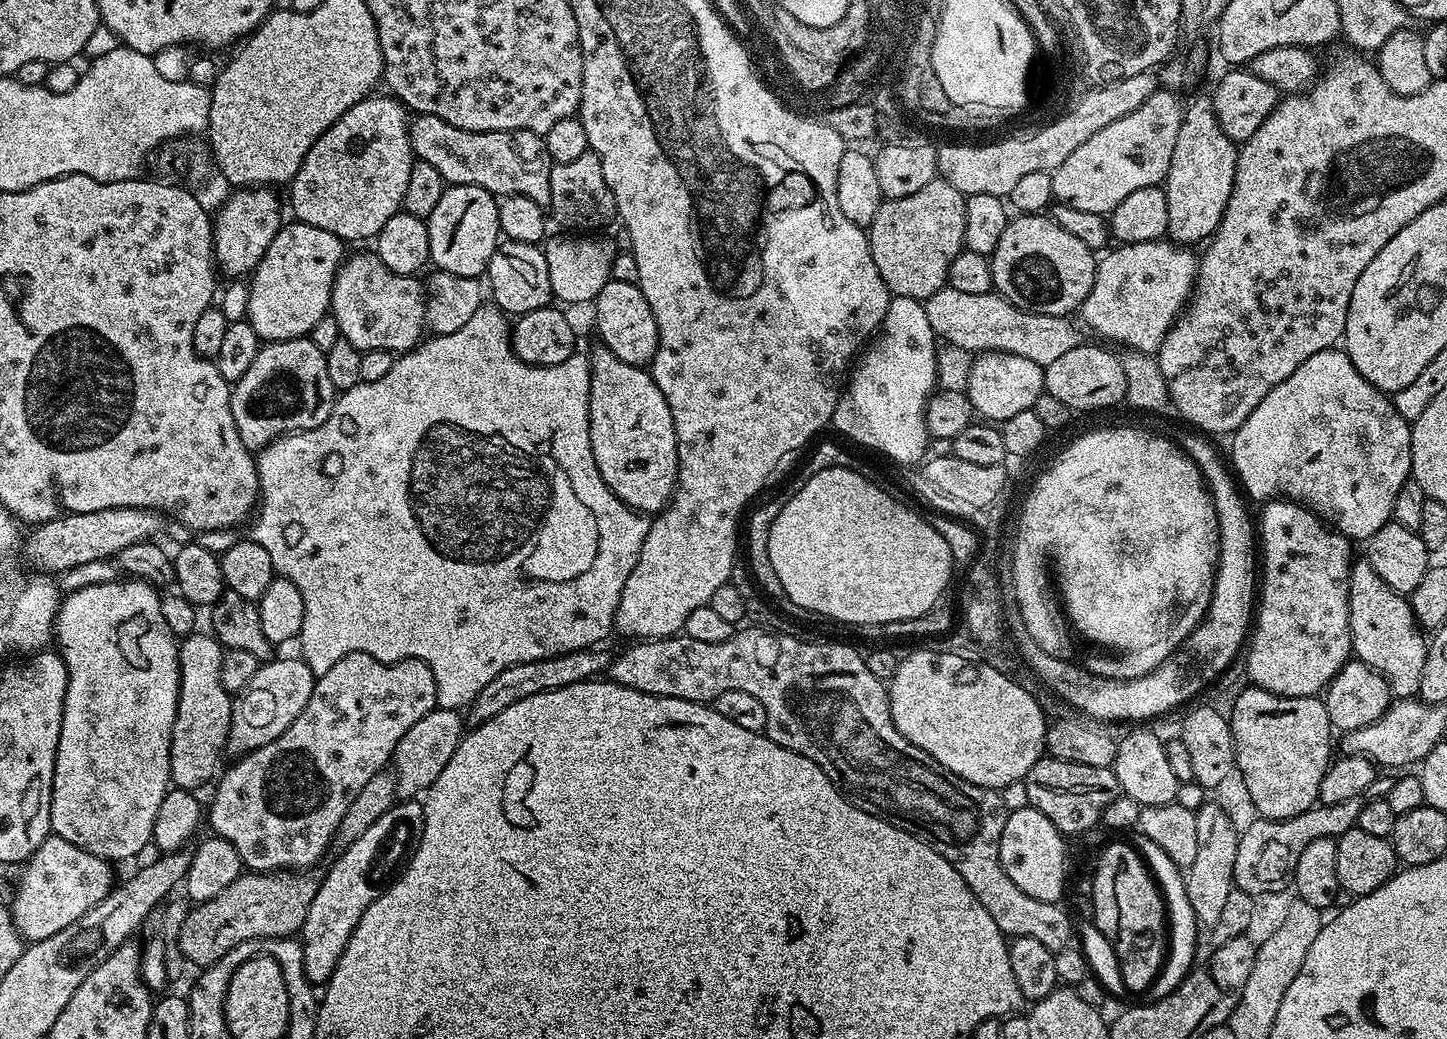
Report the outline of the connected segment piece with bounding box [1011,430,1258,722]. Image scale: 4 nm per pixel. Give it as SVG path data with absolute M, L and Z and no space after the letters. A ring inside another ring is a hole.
M1192 430L1182 432L1176 437L1177 443L1191 457L1203 475L1205 484L1218 514L1220 532L1220 565L1216 568L1216 581L1212 591L1212 601L1204 619L1196 629L1154 670L1129 680L1108 680L1104 676L1094 676L1079 666L1059 660L1046 654L1030 638L1023 622L1011 625L1013 641L1033 673L1065 705L1077 708L1088 718L1100 720L1136 720L1132 722L1152 722L1155 716L1164 716L1171 708L1184 704L1199 688L1204 688L1215 676L1220 676L1232 664L1236 655L1241 655L1250 636L1250 625L1254 620L1254 605L1258 600L1258 532L1254 520L1248 517L1244 504L1245 497L1233 478L1227 463L1222 462L1207 437ZM1088 715L1088 716L1087 716ZM1092 716L1097 716L1092 717ZM1100 719L1100 720L1099 720Z

